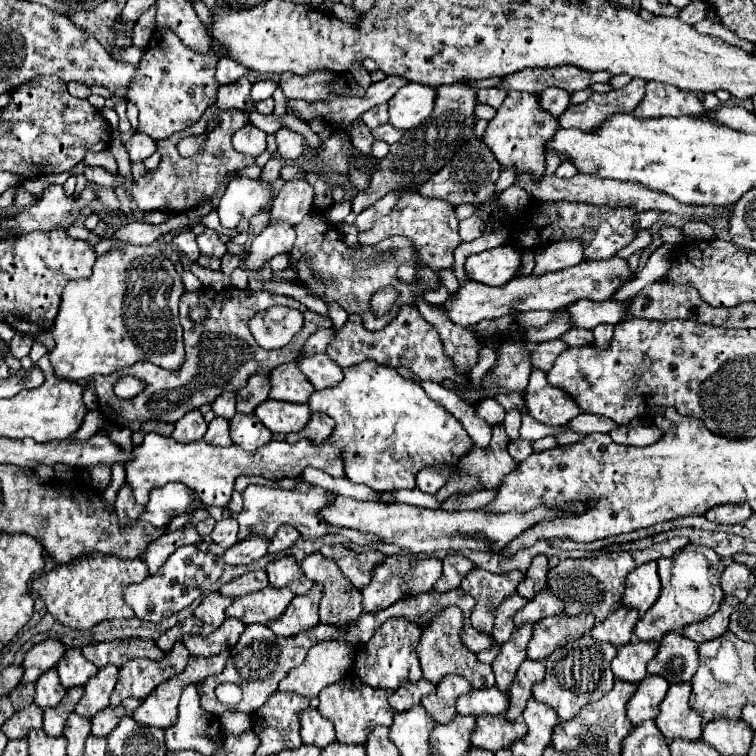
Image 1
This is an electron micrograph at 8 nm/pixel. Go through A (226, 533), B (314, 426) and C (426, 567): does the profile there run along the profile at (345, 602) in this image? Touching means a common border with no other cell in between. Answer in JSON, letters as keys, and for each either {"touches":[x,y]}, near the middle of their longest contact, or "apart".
{"A":"apart","B":"apart","C":{"touches":[361,601]}}

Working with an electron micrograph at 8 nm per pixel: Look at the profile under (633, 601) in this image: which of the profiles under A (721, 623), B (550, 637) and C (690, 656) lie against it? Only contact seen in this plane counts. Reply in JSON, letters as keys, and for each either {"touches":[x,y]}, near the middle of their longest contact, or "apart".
{"A":"apart","B":"apart","C":"apart"}

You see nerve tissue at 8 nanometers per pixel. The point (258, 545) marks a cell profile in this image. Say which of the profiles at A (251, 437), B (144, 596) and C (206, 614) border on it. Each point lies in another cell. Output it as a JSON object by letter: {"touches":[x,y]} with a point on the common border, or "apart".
{"A":"apart","B":{"touches":[223,557]},"C":"apart"}

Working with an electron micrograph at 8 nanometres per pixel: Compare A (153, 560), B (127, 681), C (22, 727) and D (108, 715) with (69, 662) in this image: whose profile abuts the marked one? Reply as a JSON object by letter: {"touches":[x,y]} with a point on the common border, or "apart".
{"A":"apart","B":"apart","C":"apart","D":"apart"}

